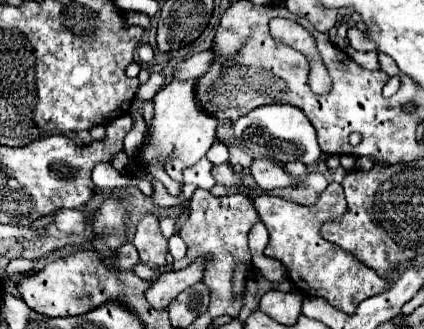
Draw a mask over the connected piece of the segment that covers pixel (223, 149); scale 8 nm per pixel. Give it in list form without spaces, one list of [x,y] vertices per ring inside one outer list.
[[[215,142],[209,152],[207,152],[207,160],[213,162],[213,164],[219,164],[219,162],[229,162],[229,148],[221,142]]]

